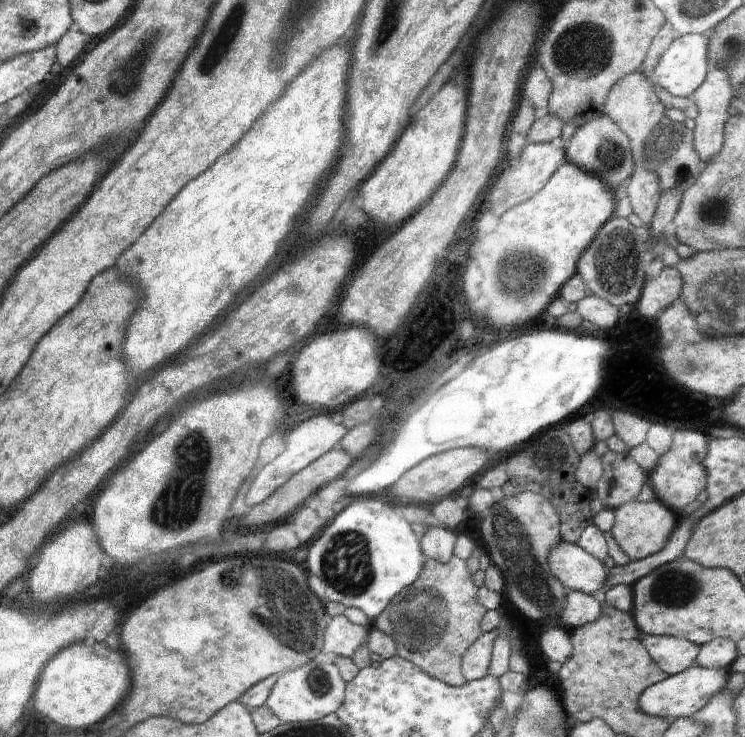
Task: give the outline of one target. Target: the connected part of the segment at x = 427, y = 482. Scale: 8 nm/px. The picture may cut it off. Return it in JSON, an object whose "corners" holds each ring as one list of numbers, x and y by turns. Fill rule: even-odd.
{"corners":[[456,448,448,450,444,454,432,456,424,462,420,462,418,466,414,466,412,470,404,472,402,478,392,486,392,492,398,500,406,502,406,504,428,504,428,502,436,502,440,498,446,498,450,494,458,494,462,492,465,485,471,483,473,478,488,467,490,462,494,461,488,452,476,450,476,448]]}

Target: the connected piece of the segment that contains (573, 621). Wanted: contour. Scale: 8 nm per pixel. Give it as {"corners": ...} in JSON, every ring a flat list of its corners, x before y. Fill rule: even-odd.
{"corners":[[568,590,562,612,564,625,573,630,582,624,596,622,602,612,601,604,601,598,597,595]]}

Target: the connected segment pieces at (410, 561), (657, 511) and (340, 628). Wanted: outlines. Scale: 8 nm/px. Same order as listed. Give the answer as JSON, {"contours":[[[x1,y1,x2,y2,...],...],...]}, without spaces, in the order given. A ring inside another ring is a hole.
{"contours":[[[362,498,348,508,344,508,332,524,316,538,308,552,308,570,328,586,326,600,330,602,340,602,346,608,358,608,373,622,380,612,388,607,404,588,414,584,414,580,420,577,423,572,426,556,423,550,420,550,420,542,412,530,412,526,400,518,392,506,384,504,382,500,374,498]],[[637,499,621,504,615,509,614,526,611,528,612,536,631,561,640,560,660,552,667,546,666,538,674,528,674,514,664,508,660,502,639,502]],[[344,614,336,615,327,628,327,636,324,636,324,653,352,657,367,641,369,632,369,627,352,623]]]}

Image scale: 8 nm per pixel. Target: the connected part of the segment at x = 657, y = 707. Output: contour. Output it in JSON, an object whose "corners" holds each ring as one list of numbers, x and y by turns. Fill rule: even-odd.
{"corners":[[694,664,686,670,675,675,669,675,668,678,646,688,638,698,638,706,648,716,670,718,671,721,690,716,690,714,695,714,704,708,716,694,723,691,729,675,728,668,704,668,704,666]]}

